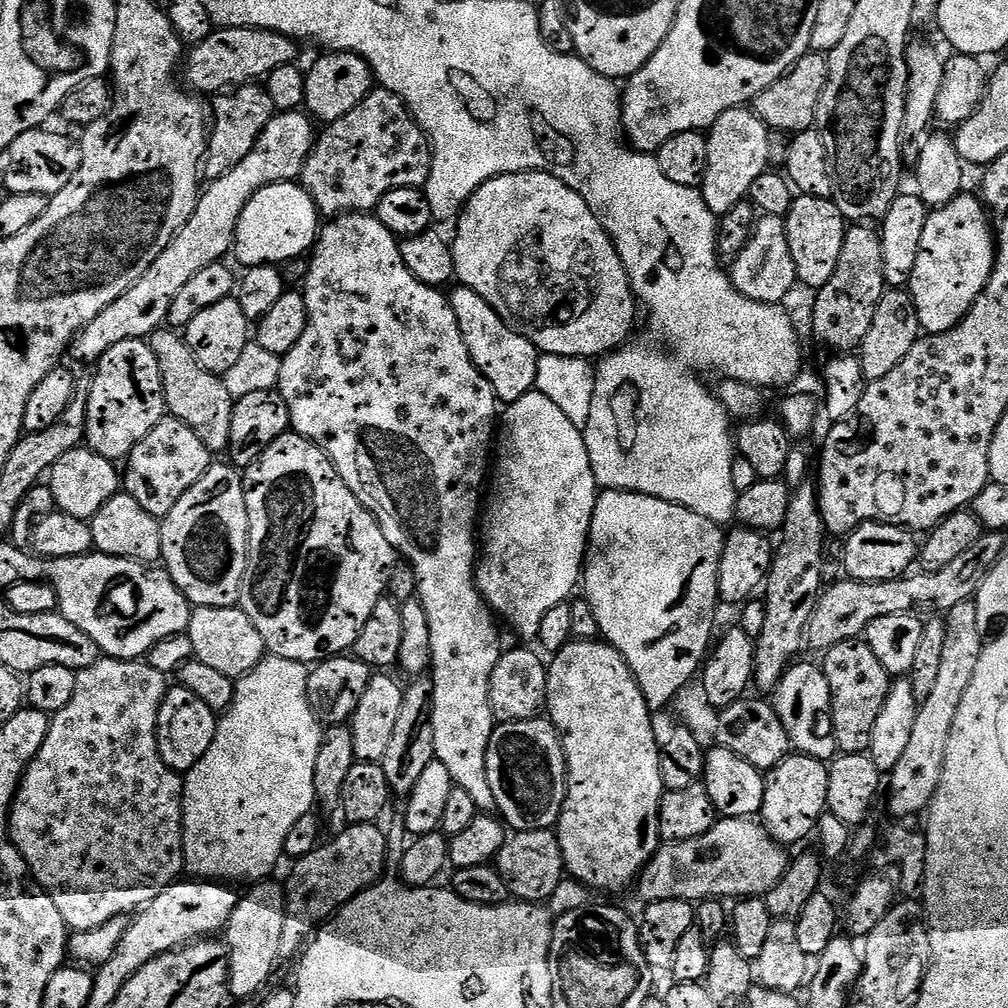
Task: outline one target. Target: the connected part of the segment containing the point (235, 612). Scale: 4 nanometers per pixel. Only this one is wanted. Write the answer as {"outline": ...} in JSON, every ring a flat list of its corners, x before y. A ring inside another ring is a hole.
{"outline":[[243,607,234,608,196,608,188,623,187,633,190,642,194,642,195,659,206,662,213,670,222,670,222,674,239,678,260,665,265,659,266,649,262,634,250,622]]}

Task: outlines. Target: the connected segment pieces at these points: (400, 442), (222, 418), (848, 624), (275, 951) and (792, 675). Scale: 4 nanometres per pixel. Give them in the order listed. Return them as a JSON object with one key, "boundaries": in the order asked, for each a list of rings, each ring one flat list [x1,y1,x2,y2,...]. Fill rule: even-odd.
{"boundaries":[[[349,212,345,215,329,219,327,223,321,227,320,235,310,253,310,263,307,265,307,275,304,276,302,280,302,291,304,293,304,301,306,302,306,310,308,311,306,330,302,334,302,338,298,338,296,345,294,345,294,347,282,358,278,390,282,394,282,398,290,410,291,431,297,432,300,436,305,436,310,442,314,442,330,457,333,466,338,470,338,474,346,482,346,486,350,486,352,493,371,510,374,519,382,526,382,534,386,534,386,542,390,542,390,546,394,546,397,553,399,553,407,563,411,564,414,571,416,571,416,590,418,599,422,602,422,606,426,610,426,618,430,622,430,644,432,646,432,666,430,669,432,706,430,715,432,718,432,725,434,726,435,759,440,760,442,766,446,766,446,770,450,770,453,785,462,790,466,790,466,794,470,794,470,798,474,798,474,806,481,813,492,814,496,812,496,803,494,802,494,790,490,790,490,782,488,781,488,747,490,746,492,732,498,726,496,717,492,715,492,675,500,661,502,647,500,648,500,632,496,629,498,620,492,609,488,607,484,597,480,595,480,587,476,584,476,569,478,567,478,521,482,516,482,504,480,508,480,499,482,499,483,496,485,499,486,488,484,492,484,483,486,483,487,480,489,483,490,480,490,460,488,464,488,455,492,452,492,435,496,432,496,406,498,406,498,399,492,383,482,375,478,370,478,366,472,361,472,355,468,352,468,347,464,341,464,331,460,329,460,319,457,318,455,307,450,303,449,297,447,300,447,298,443,296,445,293,441,291,441,289,431,288,429,284,422,283,421,280,409,270,404,261,403,254,400,253,400,245,401,241,397,236,395,236,375,214,369,214,367,212]],[[157,330,152,333,150,343,154,358,158,358,158,370,164,379,165,389,176,388,176,400,169,399,167,411,186,426,190,426,202,438,204,445,213,454,227,453,230,442,230,418,234,399,227,390,225,381,215,372,208,372,194,358,187,340,176,330]],[[988,532,973,548,940,566,937,572,924,572,921,576,905,574,898,580,885,580,883,584,866,584,863,580,851,578,844,578,841,584,829,583,820,593,820,601,809,624,807,643,811,647,813,644,816,648,827,650,847,640,863,637,870,622,878,618,924,612,947,614,953,608,961,607,975,597,986,573,1005,555,1004,539,1005,533]],[[272,882,253,883,249,887,252,889,237,899,236,909,228,919,228,990,240,1000,248,1000,260,991,263,993,269,987,268,979,276,972,276,963,282,960,280,947,282,926,286,926,286,892,281,885,279,888,268,883]],[[798,662,789,668,775,690,774,707,797,753,825,762,837,755,836,726,832,721,832,690,823,667,816,665,815,668,812,664]]]}

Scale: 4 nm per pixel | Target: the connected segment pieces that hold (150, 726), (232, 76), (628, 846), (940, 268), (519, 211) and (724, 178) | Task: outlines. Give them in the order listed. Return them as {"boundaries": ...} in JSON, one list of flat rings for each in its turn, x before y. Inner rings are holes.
{"boundaries":[[[101,658,94,666,77,671,74,698,70,698,70,706,66,710,55,713,51,717,52,729,46,734,46,742,42,742,42,750,29,762,24,772,24,781,16,791,16,799,12,801,10,813,10,835,12,843,22,854,22,858,38,883,50,894,54,906,58,906,64,921,72,932,98,930,119,916,128,918,139,913,144,905,149,904,163,888,177,883,181,879,180,871,185,871,184,862,184,776,174,771,166,762,162,762,162,754,156,741,156,723,159,720,160,707,170,687,169,677,163,676,146,662,135,660,114,660]],[[222,28,214,30,210,34,210,38,206,38,200,44,195,45,187,53,186,67,183,69,182,76,186,84,186,79,188,79,189,85,187,84,187,87,193,93,220,92,216,94,224,94,243,85,263,81,270,73,282,66,296,64,298,60,296,58,296,47,298,47,298,44,293,37,283,36,280,32,271,32,265,28]],[[576,640,565,646,561,652,551,657,548,669,548,707,550,719,557,732,564,741,564,752,568,756,568,797,564,803,564,812,560,815,558,835,560,849,567,875,573,880,579,880,589,889,597,888,600,892,620,892,637,883,638,877,650,861,656,856,656,852,662,846,660,835,660,803,666,791,662,782,662,770,660,769,661,741,656,741,656,728,652,725,653,709,649,708,646,698,640,689,640,683,632,675,630,666,625,662,624,656,617,648,613,648,607,642,595,640]],[[968,195,954,197,943,208,935,209,929,215,922,234,919,258,910,273,910,296,920,327,928,334,948,332,961,324,976,300,983,295,996,266,998,244,986,204,979,195]],[[515,172,505,176,495,176,476,191,475,196,468,199,459,217,460,229,456,232,456,240,451,241,454,262,456,263,455,279,465,288,472,288,478,295,489,302,500,299,516,316,521,316,536,333,530,339,541,353,552,353,560,356,585,358,603,358,629,343,628,335,636,324,636,308,638,301,633,293,632,284,628,281,628,272,624,269,624,261,616,251,615,243,596,211,585,202,582,194,575,192,566,182,559,180,553,172]],[[741,106,726,110,710,129,708,136,708,170,702,181,704,201,710,210,717,214,728,214,733,207,743,201,748,191,755,189,760,183,760,177,769,171,768,163,772,160,773,129,764,123,763,116,757,114,751,107]]]}

